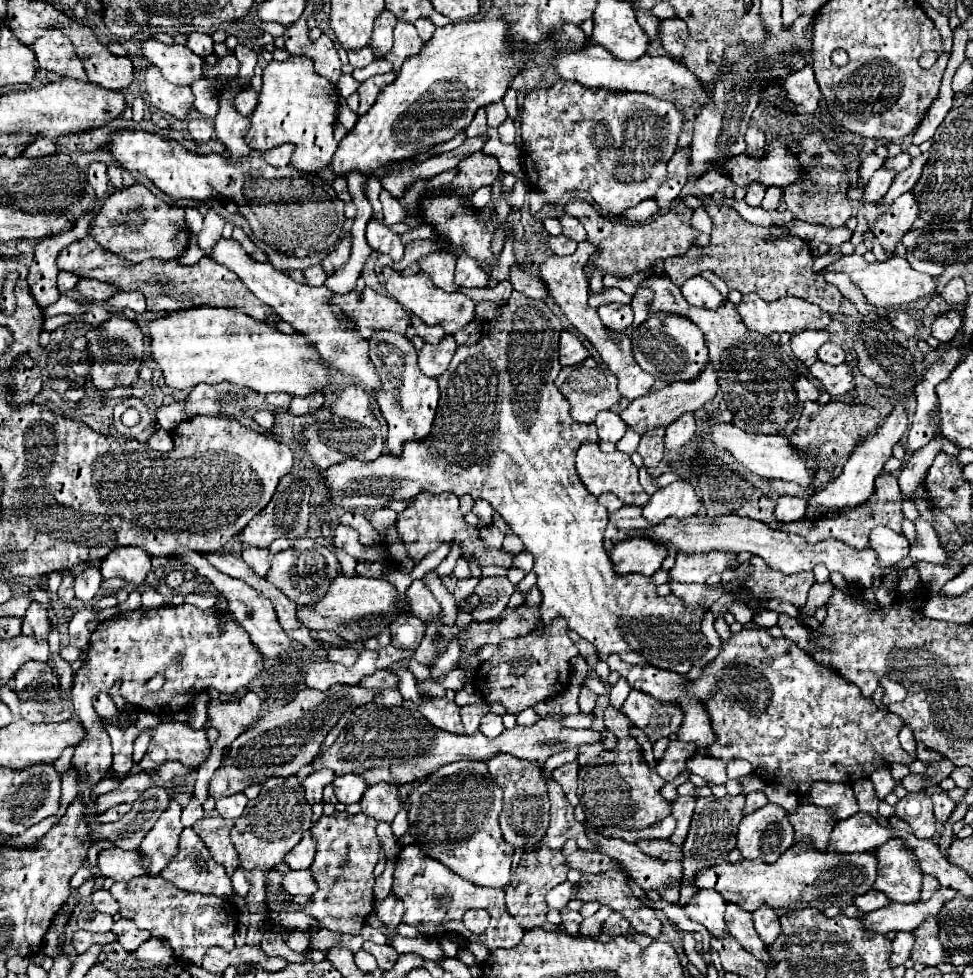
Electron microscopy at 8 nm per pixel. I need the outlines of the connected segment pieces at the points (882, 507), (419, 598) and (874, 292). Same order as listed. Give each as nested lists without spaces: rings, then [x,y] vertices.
[[[879,475],[875,479],[873,495],[863,505],[859,505],[855,511],[853,511],[853,507],[851,509],[841,509],[841,511],[837,511],[837,517],[833,517],[833,511],[827,511],[827,513],[817,511],[813,521],[803,517],[801,521],[789,523],[789,525],[783,525],[783,527],[789,533],[797,533],[797,535],[801,533],[801,537],[805,537],[809,543],[817,543],[821,539],[833,537],[833,539],[839,539],[847,545],[853,545],[855,549],[867,549],[869,547],[869,531],[873,527],[885,525],[893,531],[901,531],[901,521],[903,521],[901,501],[903,501],[903,495],[901,495],[901,489],[897,485],[897,477],[895,475]]]
[[[413,581],[413,585],[409,587],[409,611],[421,619],[421,621],[427,621],[429,627],[427,627],[427,635],[423,637],[423,643],[427,645],[427,649],[423,651],[423,643],[419,647],[419,661],[429,665],[435,655],[437,655],[437,647],[435,647],[435,639],[439,639],[437,635],[437,629],[443,625],[441,617],[443,617],[443,611],[439,607],[439,603],[435,601],[433,593],[423,585],[423,581]]]
[[[847,255],[847,257],[839,257],[835,263],[831,263],[825,271],[841,271],[845,275],[849,275],[853,279],[853,283],[857,283],[857,287],[861,287],[861,291],[865,293],[865,297],[875,305],[875,307],[893,307],[893,305],[903,305],[903,303],[911,303],[923,297],[931,297],[937,293],[937,277],[925,275],[925,273],[917,273],[907,259],[893,255],[887,261],[875,261],[875,263],[867,263],[863,257],[859,255]]]

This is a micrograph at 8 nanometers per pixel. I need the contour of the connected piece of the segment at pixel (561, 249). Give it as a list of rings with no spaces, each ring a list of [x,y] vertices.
[[[565,235],[549,237],[549,239],[547,239],[547,245],[555,251],[555,255],[571,255],[571,253],[575,253],[575,249],[577,249],[577,243],[571,241],[571,239],[565,237]]]

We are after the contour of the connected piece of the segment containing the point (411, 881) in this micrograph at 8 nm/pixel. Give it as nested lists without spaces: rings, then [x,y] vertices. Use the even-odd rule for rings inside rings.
[[[407,845],[401,849],[397,863],[395,863],[395,873],[393,873],[393,895],[403,901],[405,913],[403,913],[403,923],[413,925],[419,929],[421,935],[425,937],[435,937],[435,935],[445,935],[445,933],[459,933],[467,937],[467,941],[479,941],[483,943],[489,951],[497,947],[513,947],[517,945],[525,931],[523,927],[509,915],[507,905],[505,905],[505,891],[503,889],[491,889],[491,887],[473,887],[473,883],[465,883],[459,875],[449,871],[443,863],[439,863],[433,857],[427,857],[417,845]],[[469,909],[487,909],[491,915],[491,923],[485,933],[481,935],[471,935],[465,925],[463,925],[463,915]]]

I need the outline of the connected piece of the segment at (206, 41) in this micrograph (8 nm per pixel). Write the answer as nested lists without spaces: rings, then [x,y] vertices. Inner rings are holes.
[[[191,33],[189,41],[187,41],[187,47],[199,57],[209,57],[209,55],[215,53],[213,39],[207,33]]]

